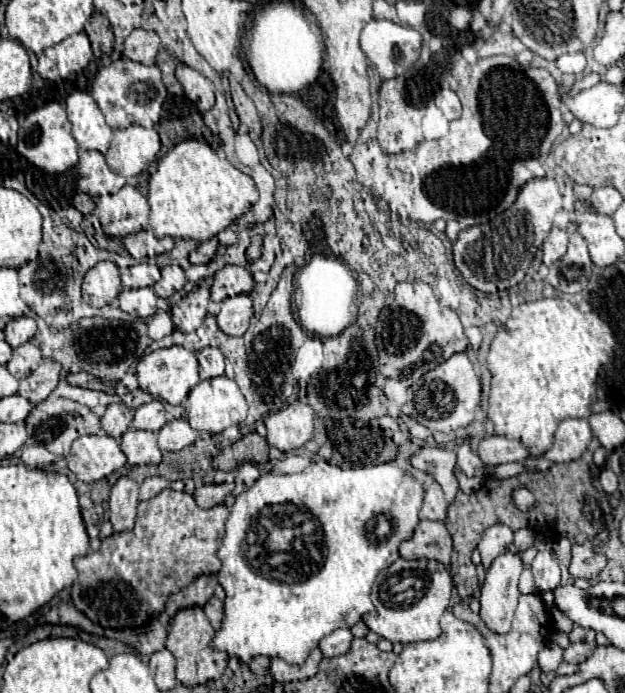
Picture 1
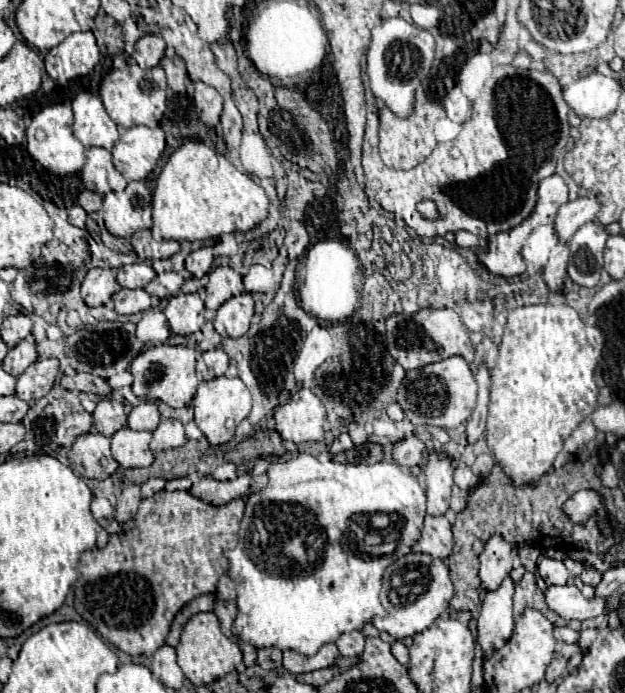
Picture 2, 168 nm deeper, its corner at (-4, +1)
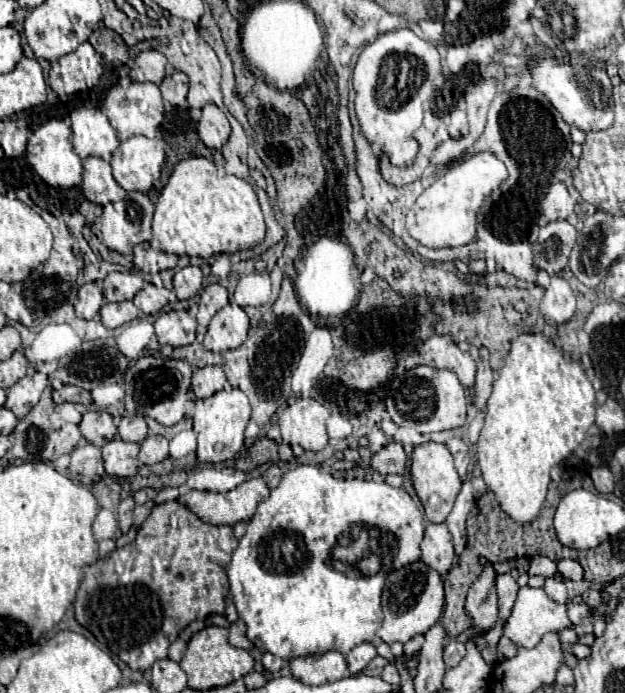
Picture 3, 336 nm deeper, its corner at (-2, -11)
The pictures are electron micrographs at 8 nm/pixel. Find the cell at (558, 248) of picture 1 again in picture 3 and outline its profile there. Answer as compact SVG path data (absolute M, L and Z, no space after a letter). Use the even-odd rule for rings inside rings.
M562 274L550 276L550 286L544 292L540 302L540 312L544 314L546 322L562 324L574 316L576 308L576 294L570 290L570 284Z

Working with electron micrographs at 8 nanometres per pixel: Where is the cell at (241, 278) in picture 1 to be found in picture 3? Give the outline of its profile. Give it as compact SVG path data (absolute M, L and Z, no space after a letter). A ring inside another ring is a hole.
M208 284L202 290L202 296L200 296L200 310L196 314L198 324L208 326L210 320L212 320L212 316L216 312L220 312L220 308L224 308L228 302L230 302L230 296L228 296L228 290L224 286L220 286L220 284Z

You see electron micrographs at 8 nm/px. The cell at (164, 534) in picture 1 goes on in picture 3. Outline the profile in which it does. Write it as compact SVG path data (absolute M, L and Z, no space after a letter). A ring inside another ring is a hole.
M180 502L158 504L138 528L132 544L116 548L106 558L84 566L84 580L74 600L76 622L90 630L98 642L108 644L110 650L132 670L148 672L156 660L168 656L168 646L192 620L204 620L210 614L224 614L224 598L228 594L224 558L230 556L236 546L238 538L234 536L232 526L206 524Z

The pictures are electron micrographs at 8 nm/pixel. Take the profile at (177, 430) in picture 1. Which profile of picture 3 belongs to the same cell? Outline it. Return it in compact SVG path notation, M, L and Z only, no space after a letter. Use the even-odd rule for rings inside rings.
M148 436L142 444L140 444L140 454L138 460L146 466L150 464L158 464L162 460L166 460L170 456L168 452L168 444L170 440L164 436Z

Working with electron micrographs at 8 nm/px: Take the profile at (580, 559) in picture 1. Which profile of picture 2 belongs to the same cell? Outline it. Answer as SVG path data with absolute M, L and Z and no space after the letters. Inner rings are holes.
M586 566L584 572L580 574L580 580L584 584L588 584L588 586L596 586L600 582L600 578L602 578L602 574L596 568L592 568L592 566Z

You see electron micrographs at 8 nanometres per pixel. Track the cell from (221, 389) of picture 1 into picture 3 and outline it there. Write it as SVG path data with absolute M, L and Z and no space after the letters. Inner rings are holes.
M238 388L220 390L216 392L216 396L196 400L194 432L198 436L198 452L196 452L198 460L218 464L218 462L234 458L244 444L244 428L248 420L250 420L250 402L246 394Z

